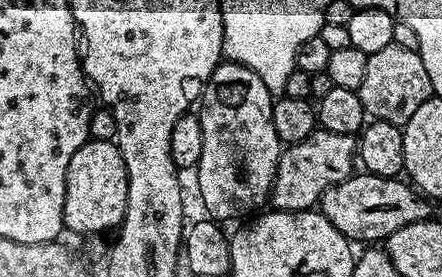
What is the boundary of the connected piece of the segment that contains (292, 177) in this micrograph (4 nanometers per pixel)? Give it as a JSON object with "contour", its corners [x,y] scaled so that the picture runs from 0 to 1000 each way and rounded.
{"contour":[[[731,466],[706,477],[699,502],[681,516],[645,527],[633,552],[633,588],[624,603],[624,635],[615,657],[611,733],[629,762],[692,762],[713,751],[724,729],[729,697],[801,628],[801,592],[810,574],[810,502],[801,487],[767,487]]]}

